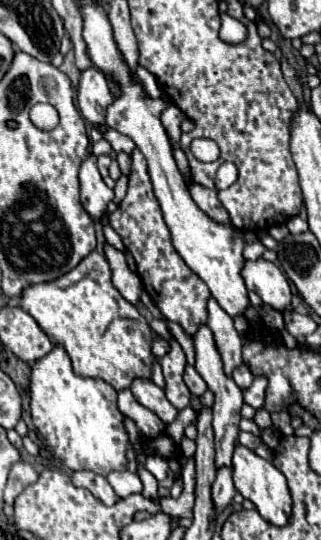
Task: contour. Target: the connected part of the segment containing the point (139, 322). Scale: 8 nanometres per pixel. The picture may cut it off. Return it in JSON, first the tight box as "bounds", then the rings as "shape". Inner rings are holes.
{"bounds":[20,250,152,390],"shape":[[[94,250],[64,276],[24,288],[20,308],[38,322],[54,344],[64,346],[78,376],[102,378],[116,390],[124,390],[134,378],[150,378],[152,330],[136,306],[118,294],[110,278],[108,260]]]}

